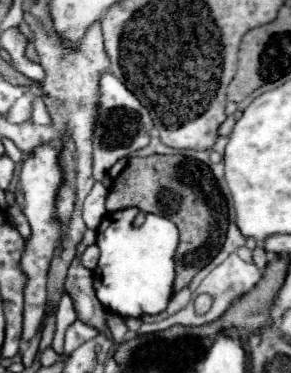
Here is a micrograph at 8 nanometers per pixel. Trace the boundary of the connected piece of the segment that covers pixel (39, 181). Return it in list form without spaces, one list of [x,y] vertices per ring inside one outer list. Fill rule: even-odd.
[[[50,144],[36,146],[22,164],[20,182],[16,188],[16,204],[22,208],[32,226],[32,236],[26,242],[26,252],[20,264],[22,270],[28,274],[28,284],[24,290],[24,332],[22,332],[24,342],[28,342],[36,334],[36,328],[42,322],[46,308],[46,274],[60,236],[60,222],[56,218],[56,198],[62,182],[64,182],[64,170],[60,166],[60,148],[54,148]]]

